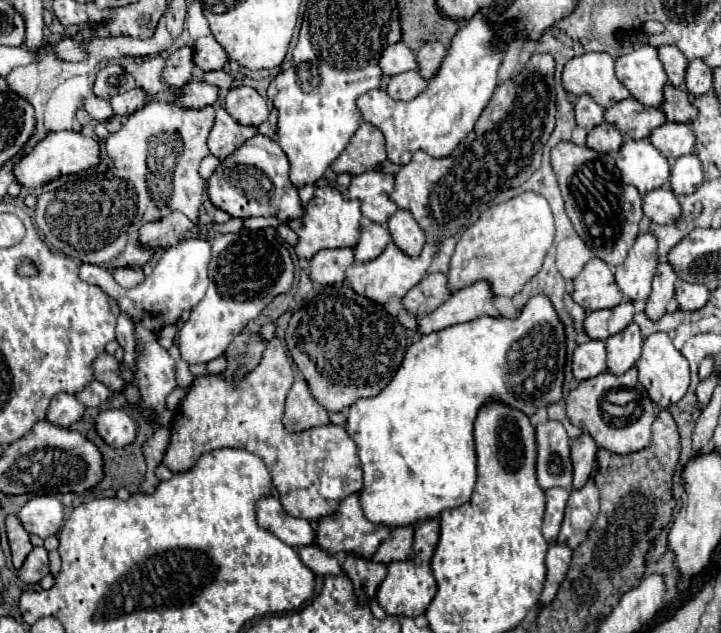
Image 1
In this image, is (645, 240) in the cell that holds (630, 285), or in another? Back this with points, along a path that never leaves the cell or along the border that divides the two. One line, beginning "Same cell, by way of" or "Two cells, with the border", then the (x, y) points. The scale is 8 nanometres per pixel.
Same cell, by way of (627, 283)

